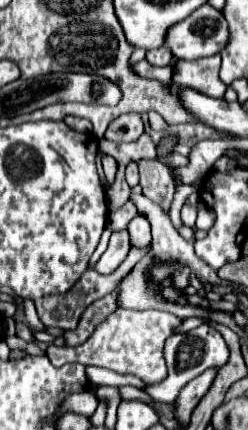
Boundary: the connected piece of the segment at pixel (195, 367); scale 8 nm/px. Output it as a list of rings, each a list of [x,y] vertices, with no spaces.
[[[200,325],[188,333],[178,333],[172,335],[168,339],[168,345],[164,347],[164,357],[166,357],[166,365],[168,365],[168,377],[160,383],[160,385],[152,385],[152,387],[144,387],[144,391],[154,397],[156,401],[164,401],[170,403],[178,397],[180,389],[194,377],[198,377],[200,373],[204,373],[210,367],[222,367],[228,361],[228,347],[222,339],[222,335],[218,331],[212,331],[208,325]]]

